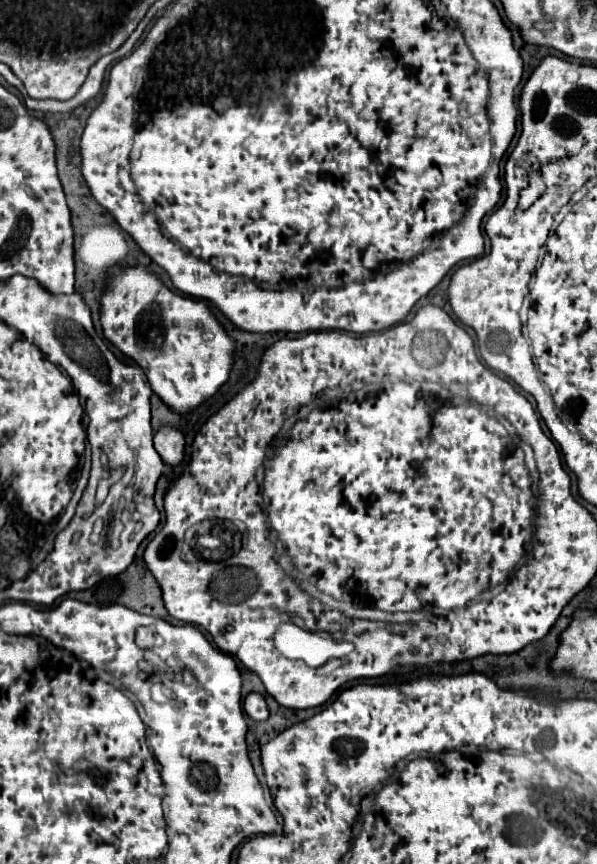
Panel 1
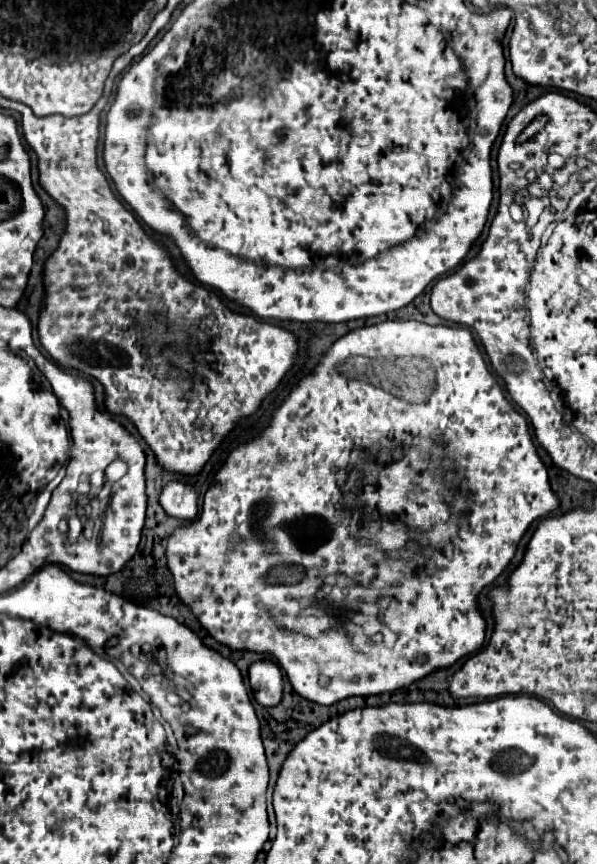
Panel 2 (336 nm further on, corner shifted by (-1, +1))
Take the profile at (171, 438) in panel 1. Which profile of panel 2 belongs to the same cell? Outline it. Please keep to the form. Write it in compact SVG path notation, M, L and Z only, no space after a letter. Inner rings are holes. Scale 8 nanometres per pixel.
M169 483L161 497L161 507L167 515L183 521L193 521L197 517L197 495L185 483Z

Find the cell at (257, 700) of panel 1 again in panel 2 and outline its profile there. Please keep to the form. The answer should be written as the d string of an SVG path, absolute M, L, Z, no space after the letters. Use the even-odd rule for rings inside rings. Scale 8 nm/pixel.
M255 661L249 667L249 685L253 697L263 707L275 707L283 695L283 675L279 667L269 661Z

